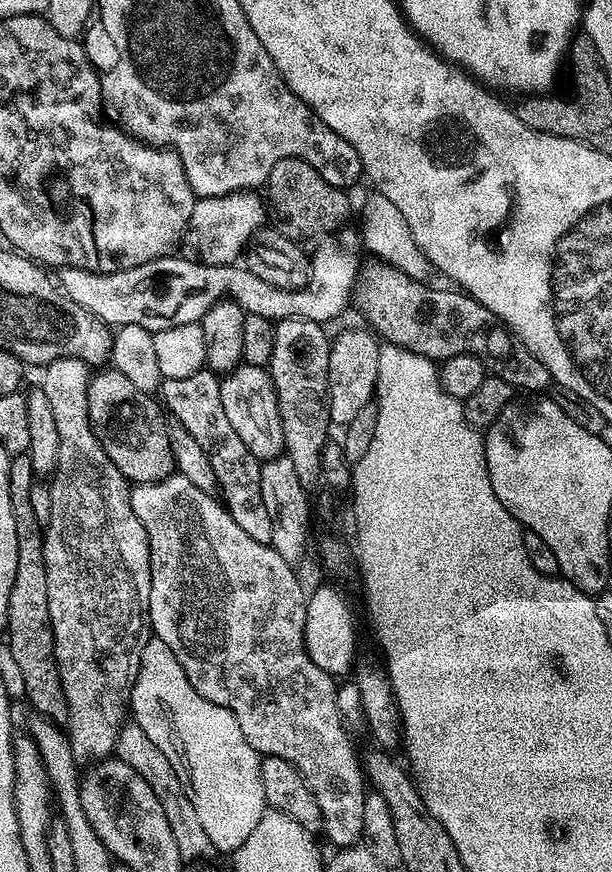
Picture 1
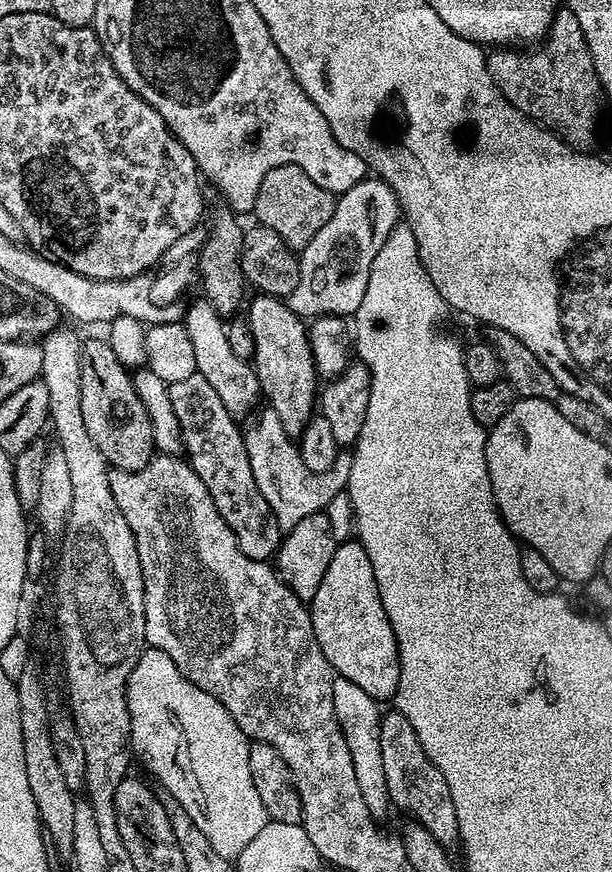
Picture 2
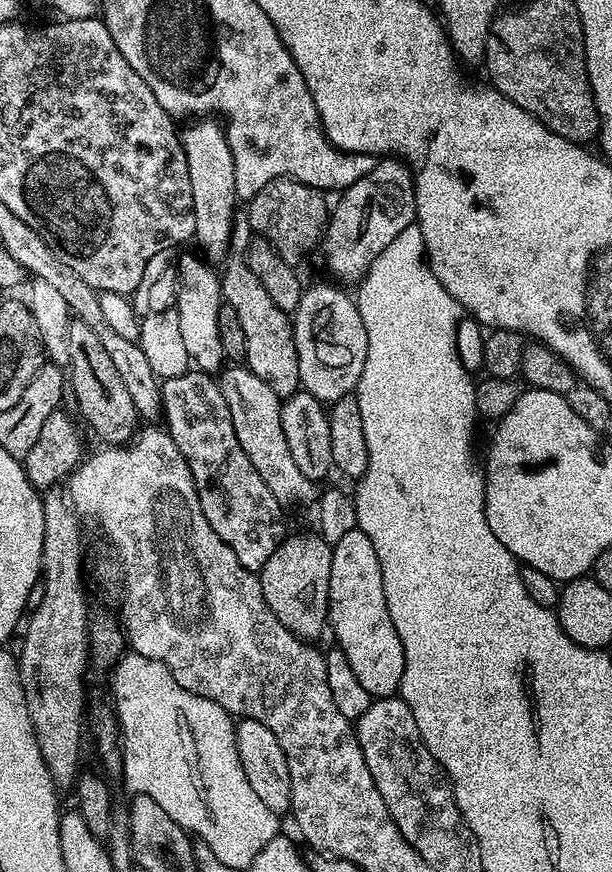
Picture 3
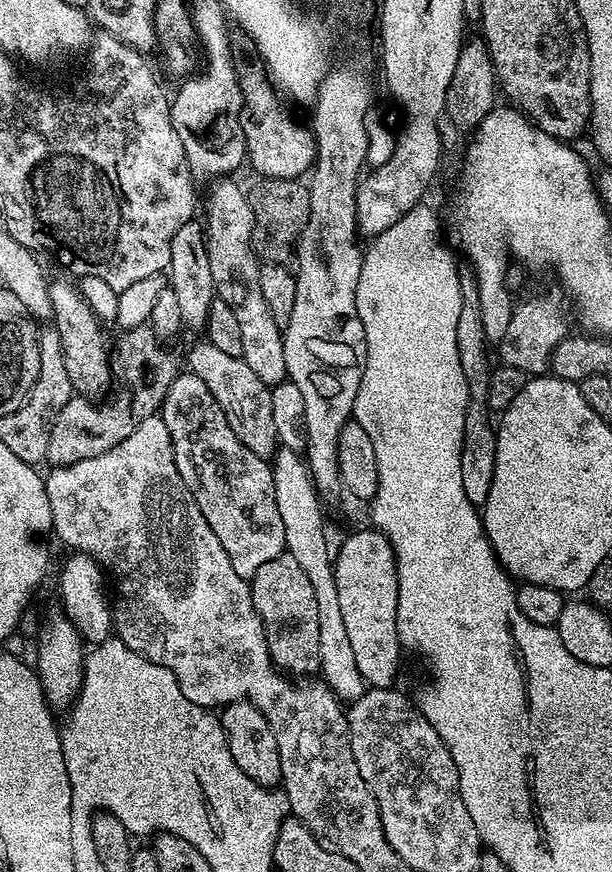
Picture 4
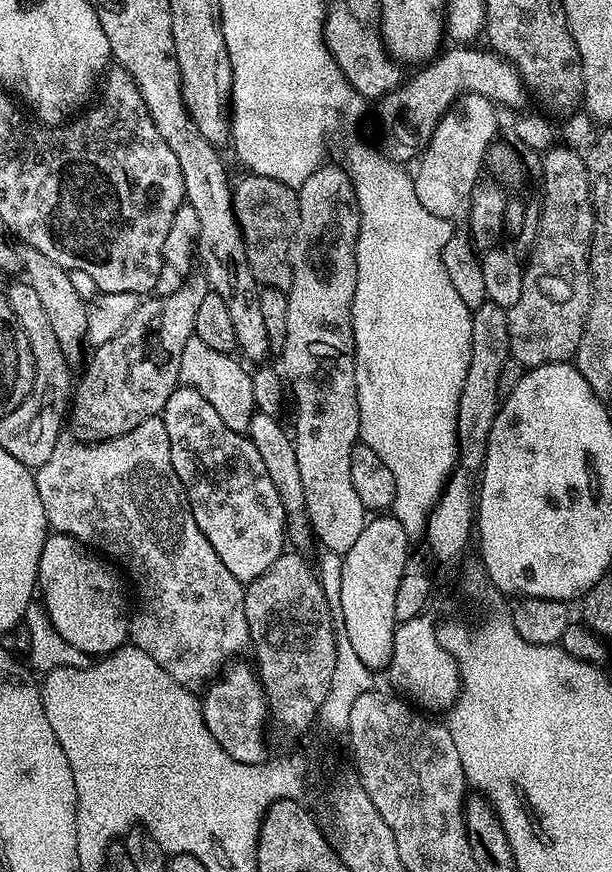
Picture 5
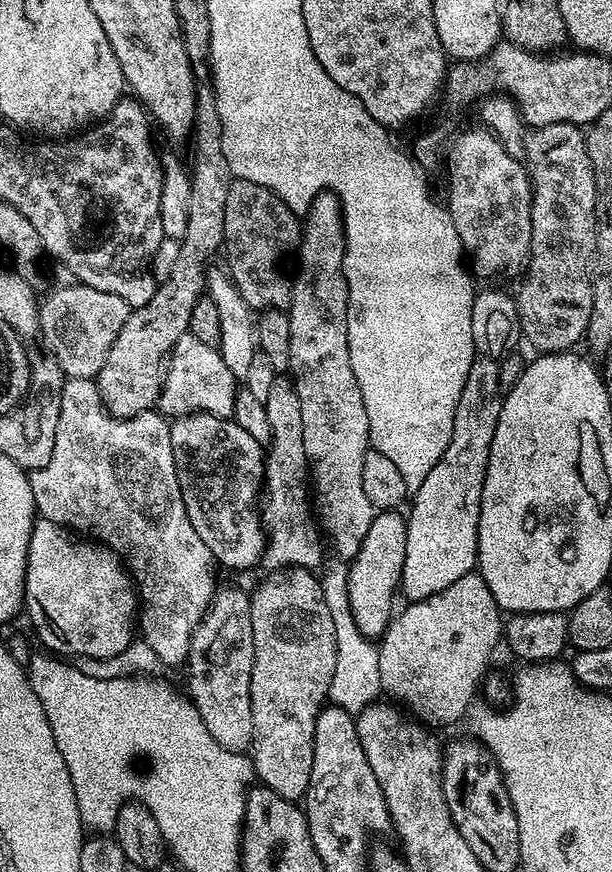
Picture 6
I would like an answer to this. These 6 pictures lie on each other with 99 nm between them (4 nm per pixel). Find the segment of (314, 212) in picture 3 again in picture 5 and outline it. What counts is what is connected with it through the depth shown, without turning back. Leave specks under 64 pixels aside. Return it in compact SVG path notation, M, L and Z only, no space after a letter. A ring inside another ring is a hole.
M244 174L240 181L235 181L232 189L232 209L242 230L246 258L257 285L287 290L292 284L288 255L294 234L300 228L297 189L274 178Z

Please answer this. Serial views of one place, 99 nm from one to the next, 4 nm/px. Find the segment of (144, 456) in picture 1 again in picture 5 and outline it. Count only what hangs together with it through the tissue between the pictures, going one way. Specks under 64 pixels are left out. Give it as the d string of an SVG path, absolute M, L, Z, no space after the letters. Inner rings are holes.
M27 246L21 247L18 252L18 264L22 272L24 268L25 276L23 277L30 286L34 286L43 308L46 309L50 327L58 337L58 343L62 345L62 354L66 354L69 365L76 366L84 348L86 349L89 305L78 294L78 290L74 290L68 277L68 269L58 266L58 262L46 258L46 254L42 254L42 250L34 250Z

